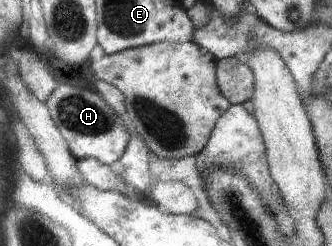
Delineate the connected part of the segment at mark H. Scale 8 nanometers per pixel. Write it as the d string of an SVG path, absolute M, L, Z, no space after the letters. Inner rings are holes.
M73 85L58 86L44 103L49 107L50 116L53 117L58 131L65 137L74 159L79 161L94 158L107 166L119 160L127 148L129 133L123 127L118 113L91 89Z

